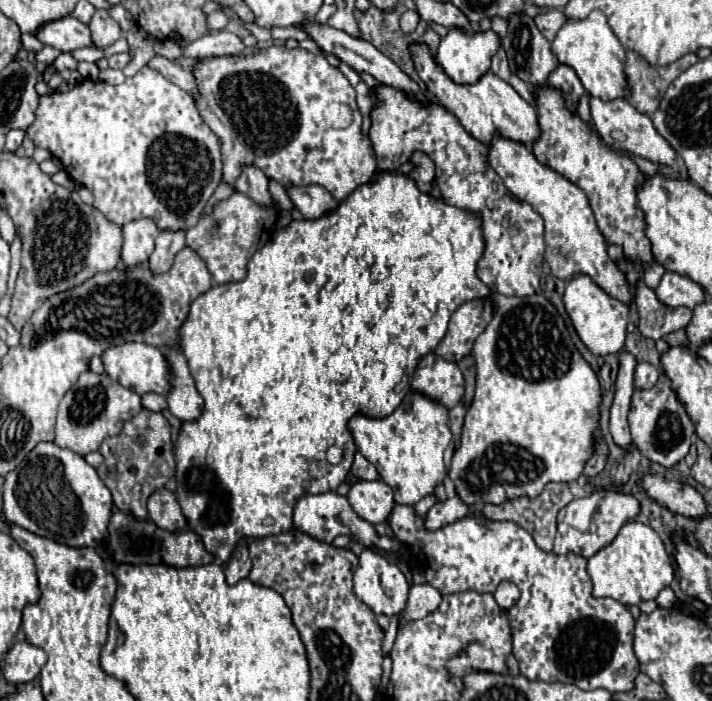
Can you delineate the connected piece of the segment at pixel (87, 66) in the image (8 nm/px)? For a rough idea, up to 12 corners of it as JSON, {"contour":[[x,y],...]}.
{"contour":[[79,62],[78,73],[84,79],[98,80],[95,63]]}

